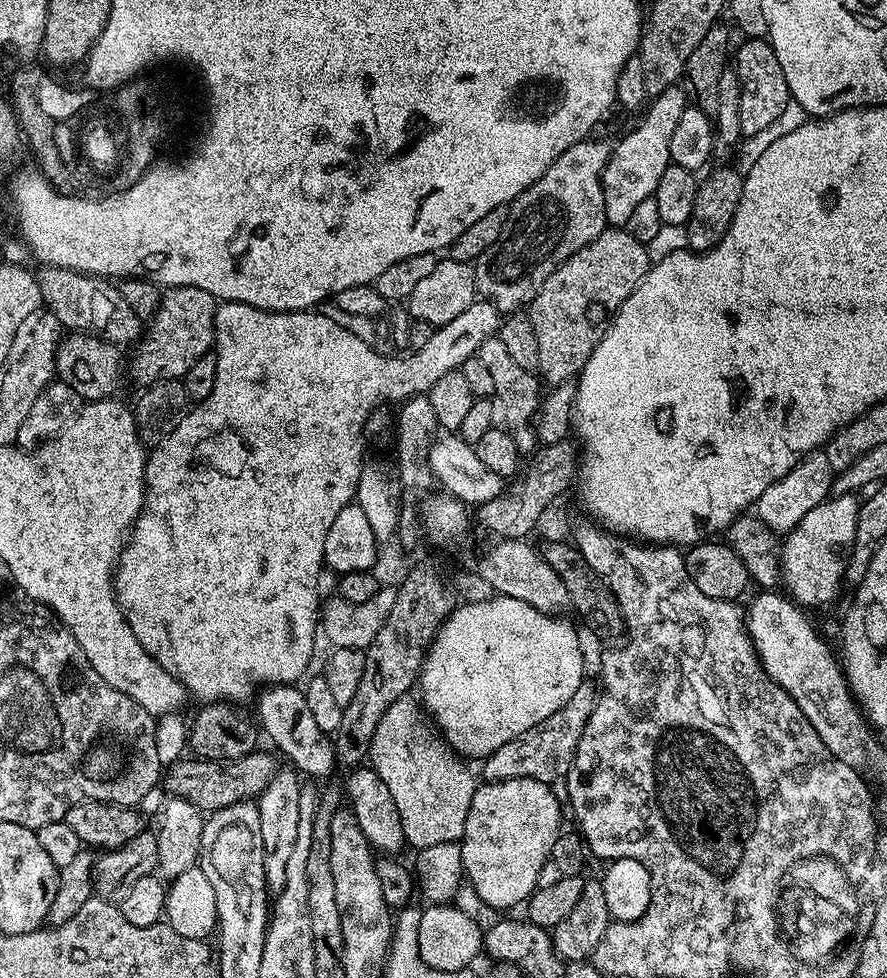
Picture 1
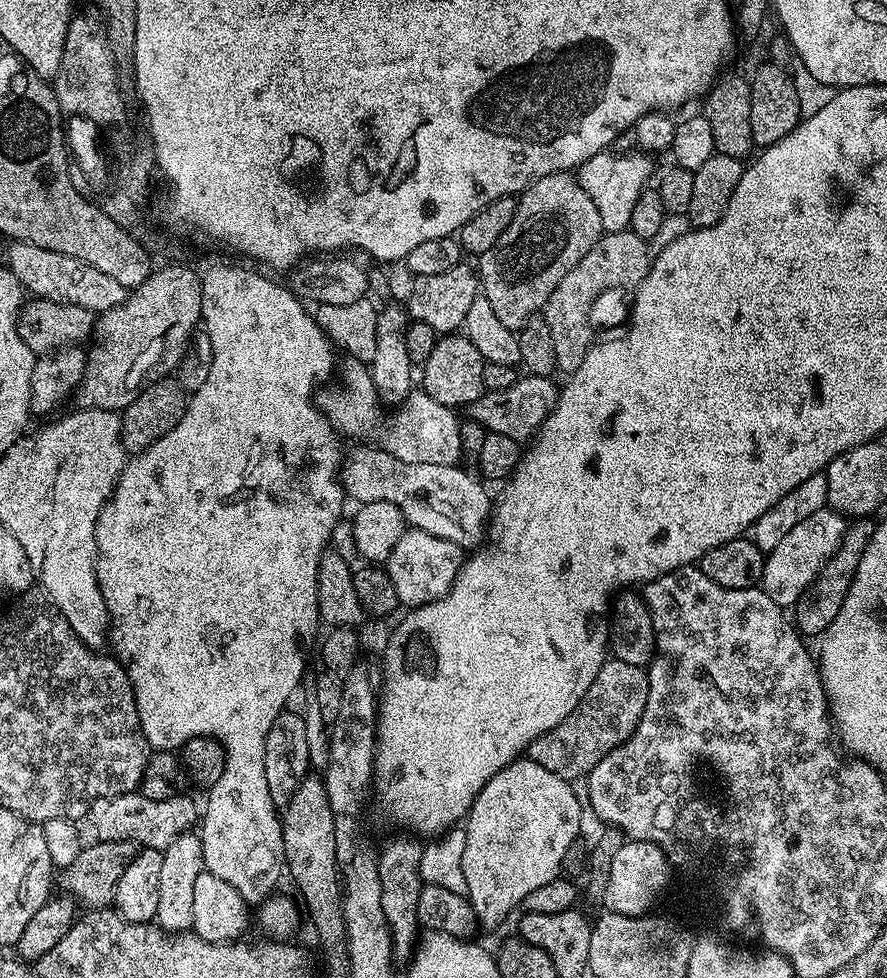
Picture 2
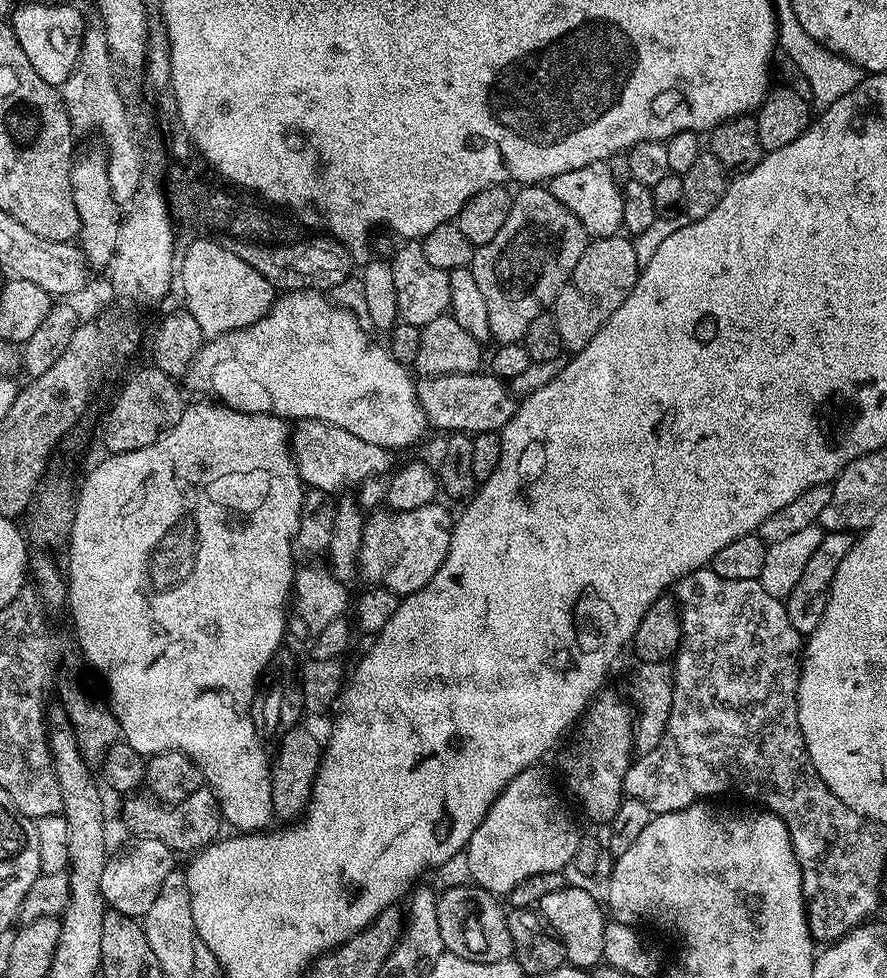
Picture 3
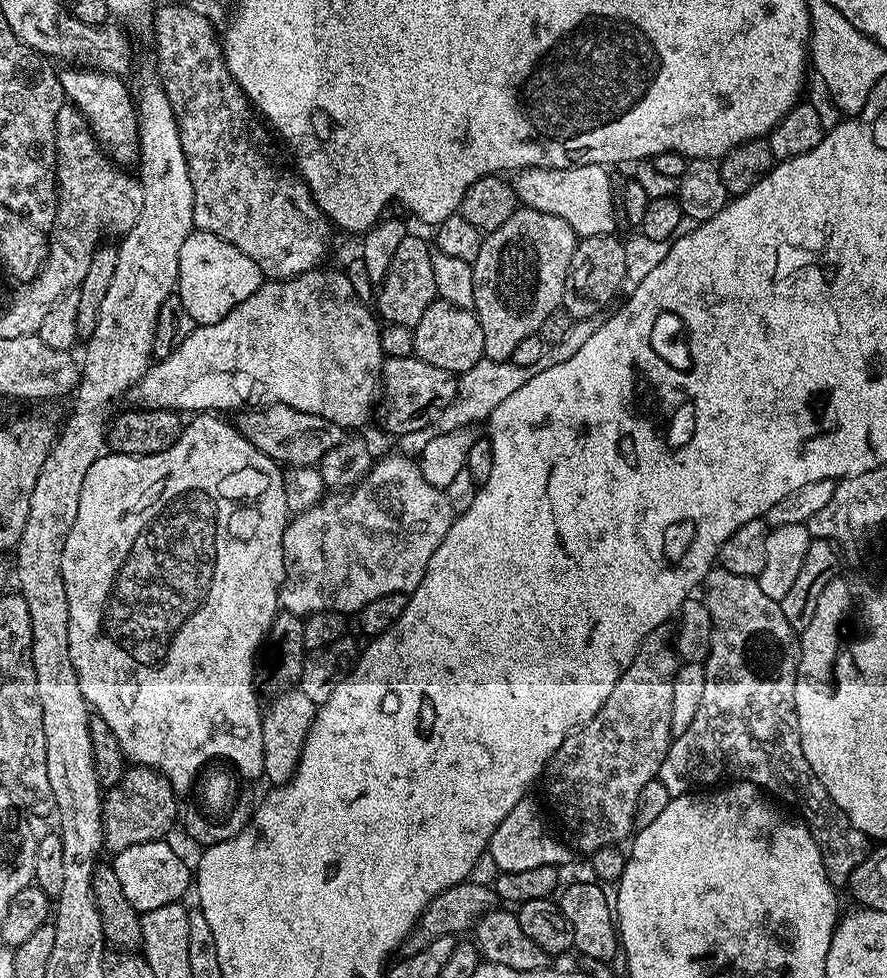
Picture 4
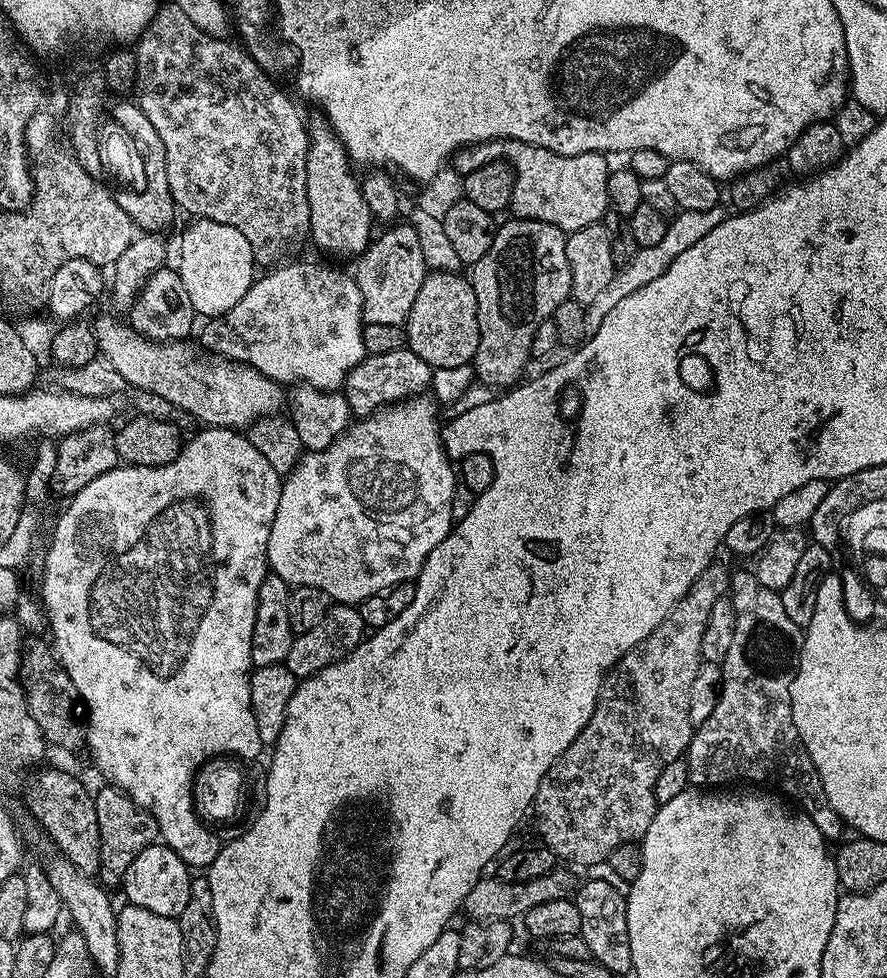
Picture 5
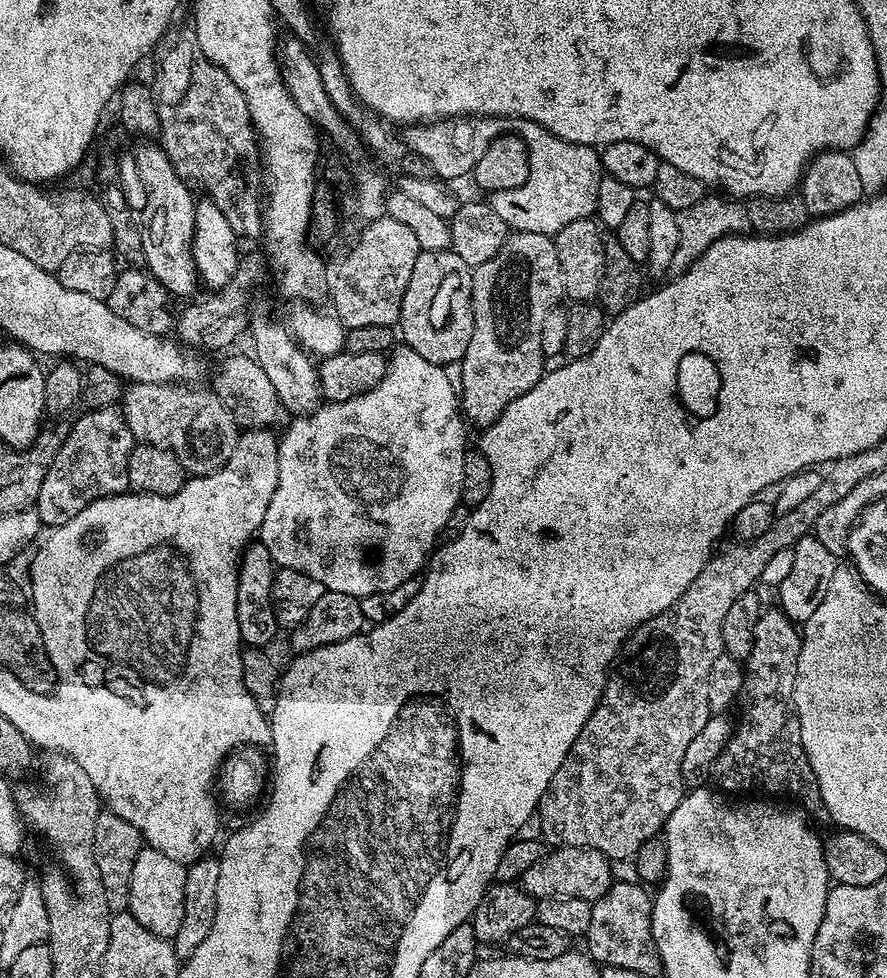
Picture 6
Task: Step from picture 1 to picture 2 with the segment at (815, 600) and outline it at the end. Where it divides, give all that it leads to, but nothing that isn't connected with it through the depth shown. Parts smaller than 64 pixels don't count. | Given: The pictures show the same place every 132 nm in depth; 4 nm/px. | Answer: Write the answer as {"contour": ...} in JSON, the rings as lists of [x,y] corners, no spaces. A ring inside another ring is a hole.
{"contour":[[[827,506],[814,510],[810,518],[798,522],[798,526],[794,526],[794,530],[790,530],[790,534],[786,534],[786,538],[782,538],[782,542],[778,542],[778,546],[774,546],[774,550],[770,550],[764,557],[764,579],[762,581],[764,593],[774,598],[778,607],[785,610],[791,609],[800,599],[800,595],[812,585],[814,578],[822,570],[822,566],[834,554],[834,550],[838,550],[848,526],[849,521],[845,517]]]}

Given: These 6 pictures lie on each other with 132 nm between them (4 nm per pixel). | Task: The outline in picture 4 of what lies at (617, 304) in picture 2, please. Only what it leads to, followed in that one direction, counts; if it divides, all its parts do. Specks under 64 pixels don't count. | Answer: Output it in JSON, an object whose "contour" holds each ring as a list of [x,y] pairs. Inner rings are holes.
{"contour":[[[615,235],[610,236],[586,236],[577,243],[574,250],[574,258],[570,258],[570,270],[566,274],[566,290],[564,291],[564,303],[562,305],[573,320],[590,320],[599,317],[600,311],[615,298],[621,295],[626,278],[626,250],[624,240]]]}

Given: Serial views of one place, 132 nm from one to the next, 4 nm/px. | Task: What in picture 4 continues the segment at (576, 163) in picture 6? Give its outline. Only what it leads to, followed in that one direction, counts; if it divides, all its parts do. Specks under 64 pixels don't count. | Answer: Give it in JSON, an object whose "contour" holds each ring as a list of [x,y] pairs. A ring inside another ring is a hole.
{"contour":[[[587,164],[586,166],[574,166],[573,168],[525,168],[515,177],[514,187],[516,189],[517,201],[525,208],[533,208],[534,210],[542,210],[542,214],[554,214],[558,218],[562,218],[562,222],[566,222],[566,226],[570,226],[576,232],[577,237],[586,236],[610,236],[617,230],[616,216],[618,220],[618,204],[614,199],[614,188],[612,192],[612,180],[608,177],[609,169],[603,164]]]}

